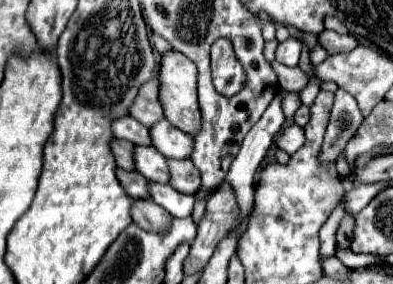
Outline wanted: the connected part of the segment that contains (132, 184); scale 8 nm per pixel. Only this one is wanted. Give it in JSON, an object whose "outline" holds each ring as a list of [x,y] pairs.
{"outline":[[[119,168],[117,178],[119,178],[121,186],[125,188],[125,192],[129,196],[133,196],[135,200],[149,200],[151,198],[147,180],[139,172],[127,172],[127,170]]]}

